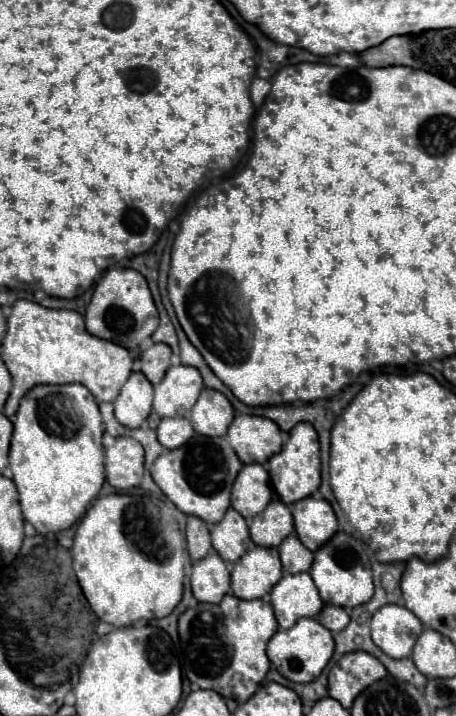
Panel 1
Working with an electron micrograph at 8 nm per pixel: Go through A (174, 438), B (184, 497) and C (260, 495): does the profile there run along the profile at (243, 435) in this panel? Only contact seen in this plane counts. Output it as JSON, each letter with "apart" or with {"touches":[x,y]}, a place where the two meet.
{"A":"apart","B":{"touches":[233,450]},"C":{"touches":[254,462]}}

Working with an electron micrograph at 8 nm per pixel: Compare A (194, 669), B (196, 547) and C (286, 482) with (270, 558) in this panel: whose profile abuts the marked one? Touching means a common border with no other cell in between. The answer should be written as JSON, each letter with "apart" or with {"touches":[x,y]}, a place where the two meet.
{"A":{"touches":[248,599]},"B":"apart","C":"apart"}

